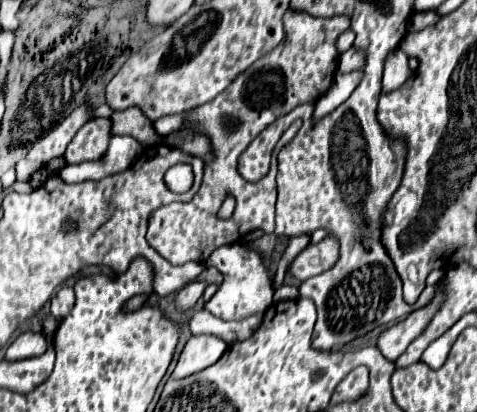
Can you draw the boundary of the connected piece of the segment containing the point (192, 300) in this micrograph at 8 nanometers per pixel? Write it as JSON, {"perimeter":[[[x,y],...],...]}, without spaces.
{"perimeter":[[[194,280],[194,282],[190,282],[186,288],[182,288],[182,290],[178,292],[178,296],[176,296],[178,308],[180,308],[180,310],[190,310],[190,308],[198,302],[198,298],[204,294],[206,286],[208,286],[208,282]]]}

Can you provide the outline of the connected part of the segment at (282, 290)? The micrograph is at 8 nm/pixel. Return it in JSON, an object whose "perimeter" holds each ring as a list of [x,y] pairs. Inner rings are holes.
{"perimeter":[[[282,284],[274,294],[274,302],[278,302],[278,300],[294,300],[294,298],[298,298],[298,286],[292,286],[292,284]]]}

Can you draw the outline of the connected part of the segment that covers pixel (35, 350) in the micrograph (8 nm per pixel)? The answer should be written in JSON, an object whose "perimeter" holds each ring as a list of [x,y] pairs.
{"perimeter":[[[24,332],[20,334],[6,350],[6,360],[24,360],[42,356],[48,348],[48,342],[42,332]]]}

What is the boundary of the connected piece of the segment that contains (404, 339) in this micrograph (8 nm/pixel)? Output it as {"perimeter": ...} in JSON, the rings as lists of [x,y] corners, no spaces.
{"perimeter":[[[438,294],[430,306],[426,306],[418,312],[412,312],[406,320],[402,320],[396,326],[382,332],[378,338],[378,348],[382,350],[382,354],[386,358],[390,358],[392,362],[396,362],[396,358],[408,348],[408,344],[426,328],[432,314],[438,310],[440,302],[442,302],[442,294]]]}

